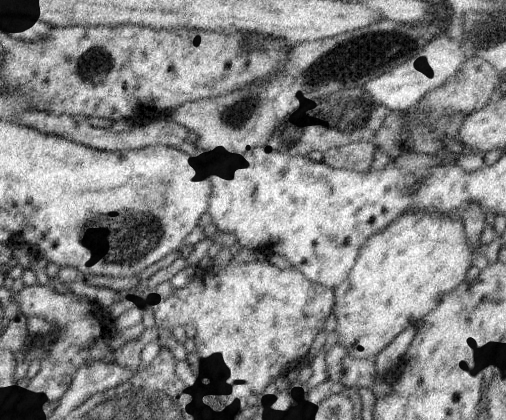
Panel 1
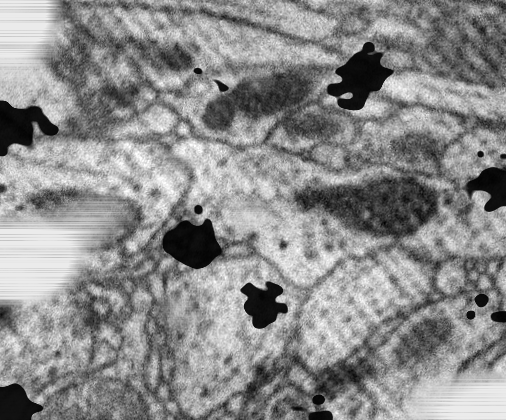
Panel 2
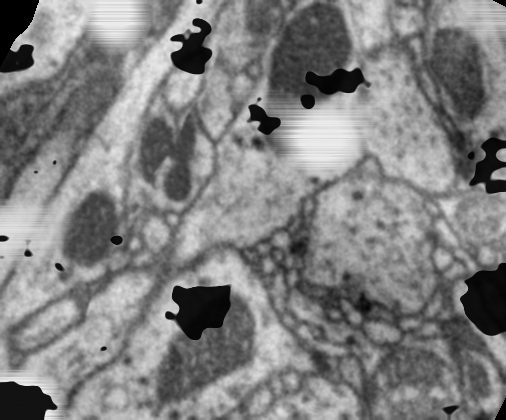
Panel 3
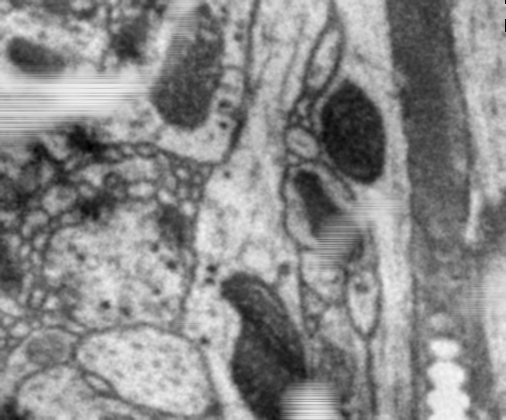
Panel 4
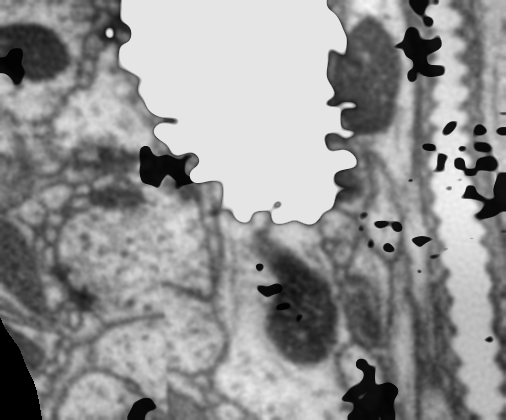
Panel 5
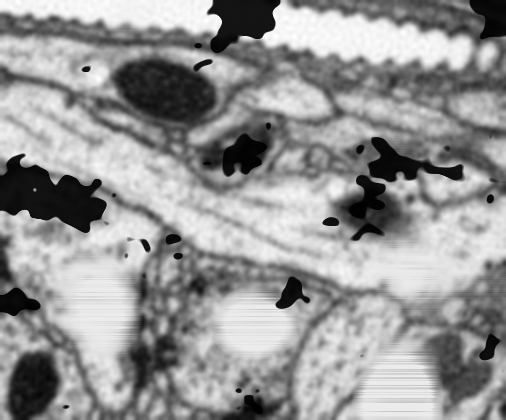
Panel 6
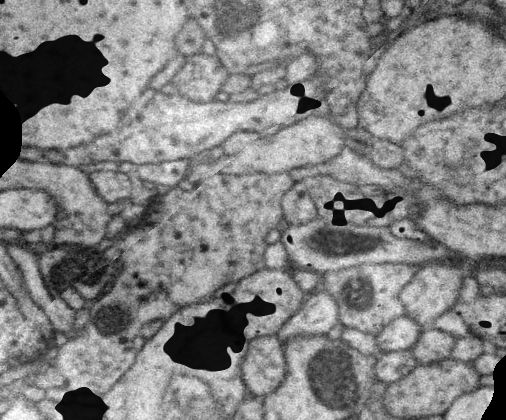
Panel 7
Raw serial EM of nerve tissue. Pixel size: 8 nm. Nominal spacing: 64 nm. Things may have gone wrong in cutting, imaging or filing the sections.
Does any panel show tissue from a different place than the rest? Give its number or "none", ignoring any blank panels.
7

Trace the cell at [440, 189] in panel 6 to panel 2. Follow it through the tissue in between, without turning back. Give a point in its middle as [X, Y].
[488, 150]

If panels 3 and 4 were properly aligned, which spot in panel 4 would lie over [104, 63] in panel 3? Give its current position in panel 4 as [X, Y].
[441, 280]

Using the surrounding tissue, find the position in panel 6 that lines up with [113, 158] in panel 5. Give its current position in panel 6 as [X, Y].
[138, 336]

